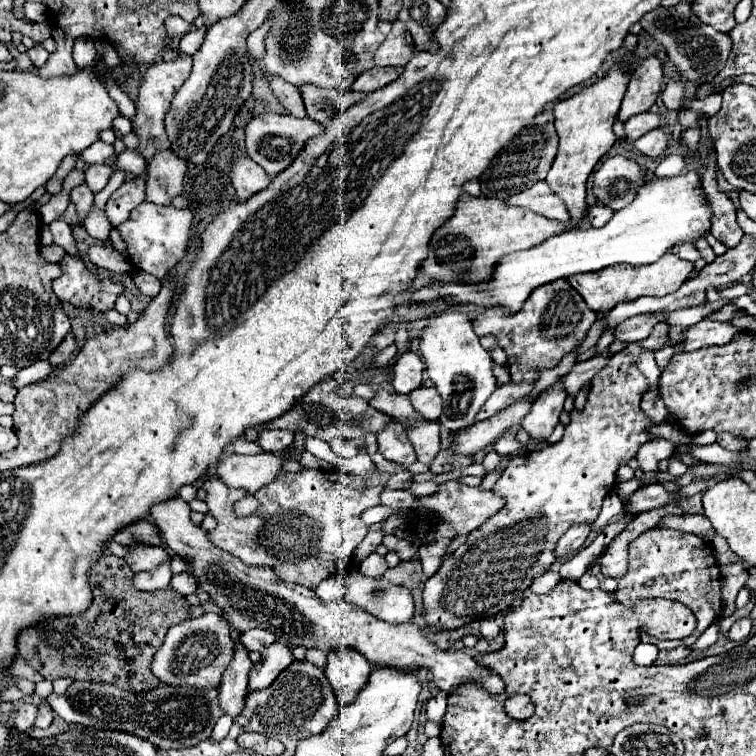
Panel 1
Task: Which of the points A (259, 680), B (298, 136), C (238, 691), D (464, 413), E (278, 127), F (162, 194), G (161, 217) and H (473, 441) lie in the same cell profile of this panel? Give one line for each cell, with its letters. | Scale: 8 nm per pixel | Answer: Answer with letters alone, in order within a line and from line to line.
A
B E
C
D
F
G
H

